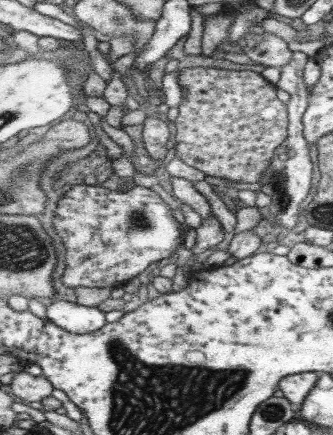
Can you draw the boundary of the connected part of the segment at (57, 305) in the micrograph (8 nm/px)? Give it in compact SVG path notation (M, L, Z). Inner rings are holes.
M58 300L47 305L46 309L48 320L69 332L87 334L106 324L105 312L97 306L88 307Z

